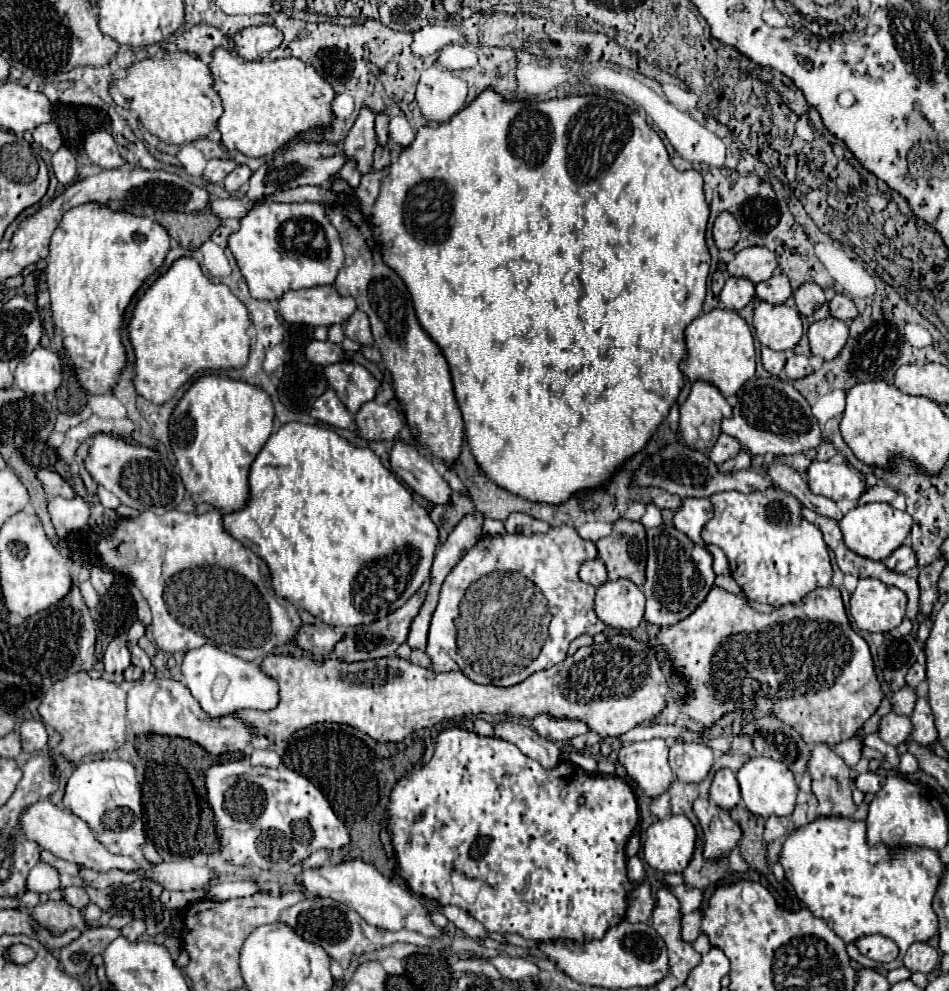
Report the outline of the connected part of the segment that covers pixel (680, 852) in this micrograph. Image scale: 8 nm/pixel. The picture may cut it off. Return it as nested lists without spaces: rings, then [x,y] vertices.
[[[686,815],[654,821],[646,831],[644,859],[656,871],[682,873],[694,857],[696,827]]]

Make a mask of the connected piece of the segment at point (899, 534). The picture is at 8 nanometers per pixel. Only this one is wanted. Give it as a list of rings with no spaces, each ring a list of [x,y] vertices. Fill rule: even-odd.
[[[866,503],[866,505],[856,505],[852,511],[844,515],[840,521],[840,529],[844,535],[844,543],[848,549],[854,553],[880,561],[886,559],[896,547],[900,547],[910,533],[912,527],[912,517],[906,511],[894,509],[890,503]]]

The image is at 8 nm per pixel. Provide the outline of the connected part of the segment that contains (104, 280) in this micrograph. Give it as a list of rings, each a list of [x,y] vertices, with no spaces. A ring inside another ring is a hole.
[[[94,201],[70,209],[54,231],[50,241],[50,255],[46,259],[46,283],[52,301],[52,319],[54,325],[62,329],[64,347],[74,363],[76,377],[88,393],[108,393],[116,383],[126,359],[120,341],[120,323],[124,309],[138,287],[146,281],[146,277],[164,263],[168,249],[170,237],[158,221],[150,217],[136,217],[124,211],[114,211],[108,209],[108,205],[100,205]]]

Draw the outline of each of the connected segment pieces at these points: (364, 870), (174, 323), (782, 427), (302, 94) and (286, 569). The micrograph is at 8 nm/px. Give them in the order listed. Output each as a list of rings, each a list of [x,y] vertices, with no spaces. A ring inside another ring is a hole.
[[[350,859],[342,861],[338,865],[330,867],[314,867],[314,869],[302,869],[294,875],[296,885],[304,887],[314,897],[328,897],[334,901],[340,901],[354,909],[368,925],[386,929],[386,931],[400,931],[410,929],[418,931],[426,937],[444,937],[444,933],[432,925],[428,909],[412,895],[410,889],[400,887],[392,879],[384,877],[374,865],[364,863],[362,859]]]
[[[194,257],[176,259],[172,267],[144,291],[144,295],[132,309],[132,319],[128,323],[128,335],[136,355],[132,383],[138,395],[156,405],[162,405],[176,393],[180,385],[184,385],[196,373],[246,365],[250,351],[250,339],[246,335],[248,323],[248,309],[224,283],[210,279]]]
[[[752,379],[742,387],[744,401],[734,405],[734,415],[722,421],[722,433],[740,441],[752,455],[802,453],[822,443],[822,431],[810,413],[808,401],[782,379]],[[758,385],[758,387],[756,387]]]
[[[216,47],[208,67],[214,79],[212,89],[218,93],[224,107],[216,127],[222,133],[226,149],[236,149],[248,157],[270,155],[300,131],[310,127],[322,129],[332,119],[332,85],[328,85],[312,65],[296,57],[244,61],[234,51]]]
[[[290,421],[290,423],[282,425],[268,439],[268,443],[262,447],[262,451],[254,459],[254,463],[250,467],[248,485],[250,485],[250,497],[248,497],[248,501],[246,501],[246,505],[242,509],[232,511],[232,513],[220,511],[222,513],[224,531],[230,533],[232,537],[236,537],[248,549],[252,549],[268,565],[270,577],[272,577],[270,579],[272,581],[272,589],[276,591],[276,595],[282,595],[292,605],[296,605],[296,609],[306,609],[316,619],[322,619],[324,623],[334,625],[334,627],[336,625],[344,625],[344,627],[368,625],[372,621],[384,619],[388,613],[392,613],[400,605],[404,605],[422,587],[422,583],[428,579],[430,565],[432,565],[432,559],[434,559],[436,549],[438,549],[438,527],[430,521],[428,511],[414,501],[412,493],[396,479],[394,473],[390,473],[382,465],[382,461],[378,459],[378,455],[372,449],[356,447],[348,439],[340,437],[336,431],[332,431],[328,427],[318,427],[318,425],[306,425],[306,423]]]

